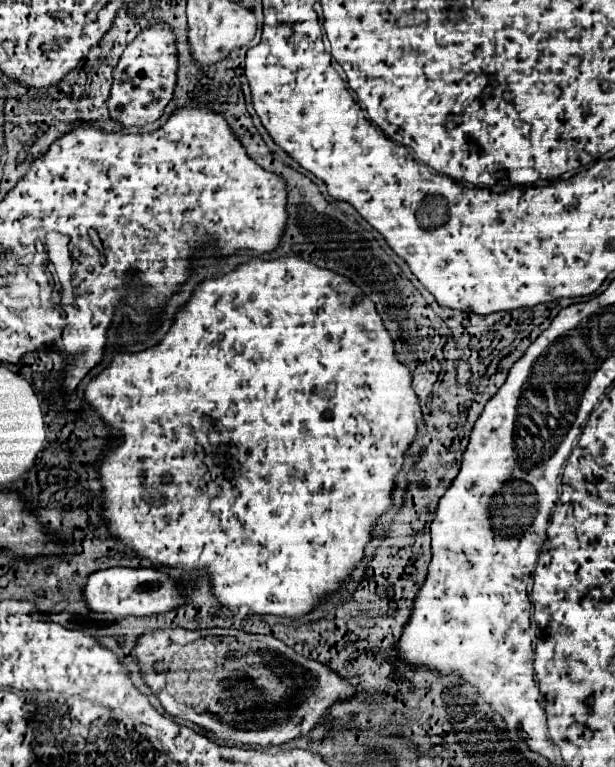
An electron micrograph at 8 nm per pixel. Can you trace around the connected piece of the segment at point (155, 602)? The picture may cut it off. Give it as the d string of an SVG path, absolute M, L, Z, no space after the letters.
M107 568L89 576L83 598L93 612L105 612L113 616L151 616L177 608L183 600L173 578L153 568Z

